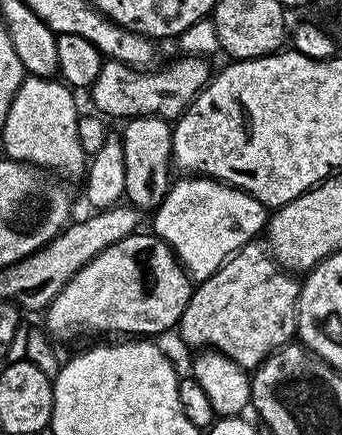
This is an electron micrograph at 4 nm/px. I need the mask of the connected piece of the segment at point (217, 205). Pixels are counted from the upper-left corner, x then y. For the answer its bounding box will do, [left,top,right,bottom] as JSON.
[157,178,268,270]

